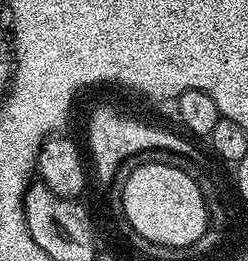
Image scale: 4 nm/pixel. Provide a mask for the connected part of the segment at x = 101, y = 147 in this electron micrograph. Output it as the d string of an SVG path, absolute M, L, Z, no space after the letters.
M100 106L90 116L88 122L88 154L92 156L92 172L96 174L97 180L101 183L101 187L106 188L114 178L120 164L126 158L142 152L142 150L168 150L176 152L182 156L190 157L193 161L201 163L203 161L202 154L196 150L194 143L187 137L182 138L180 135L146 124L136 118L132 118L112 106Z

